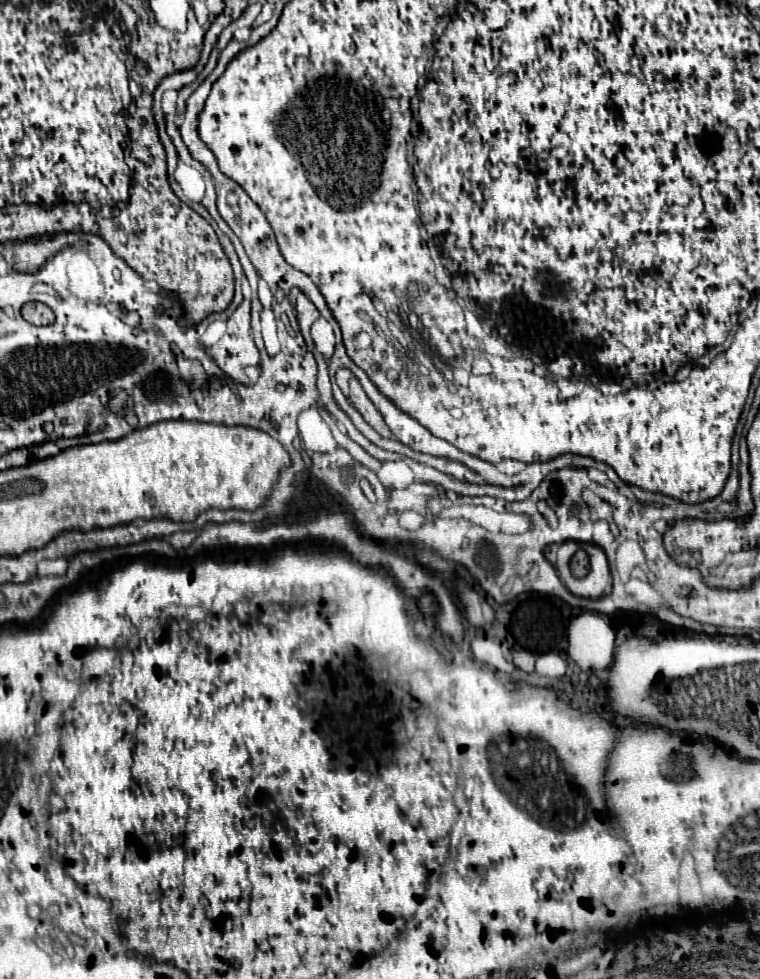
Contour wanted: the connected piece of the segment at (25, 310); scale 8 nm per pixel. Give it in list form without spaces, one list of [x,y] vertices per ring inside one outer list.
[[[26,303],[22,307],[22,317],[32,325],[52,325],[56,319],[52,309],[48,309],[44,303]]]

